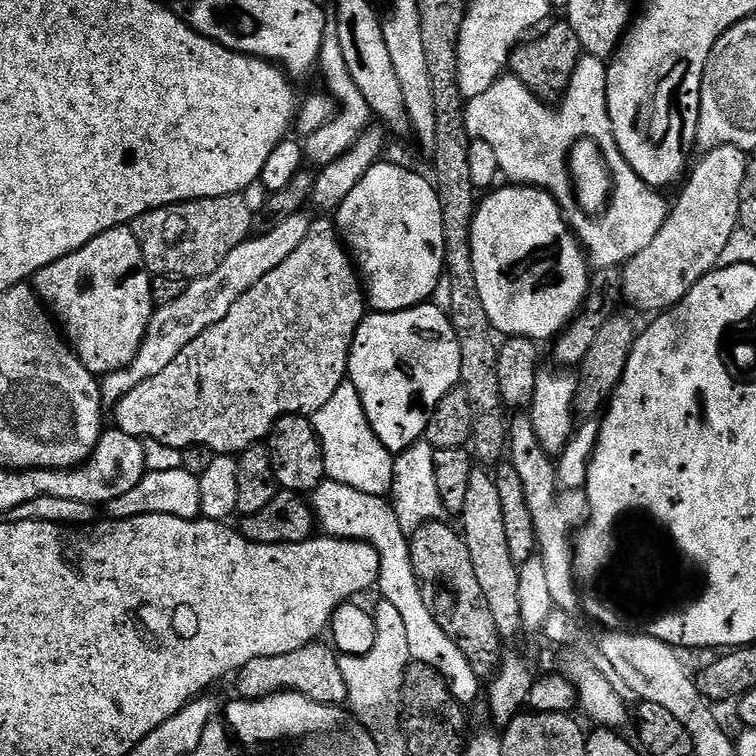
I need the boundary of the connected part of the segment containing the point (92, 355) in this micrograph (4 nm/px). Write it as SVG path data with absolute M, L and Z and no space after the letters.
M121 226L94 237L86 246L58 258L58 262L50 262L50 266L36 273L34 287L37 296L44 301L44 307L62 325L63 335L86 370L93 374L107 374L126 367L142 346L154 311L152 277L142 258L138 238L131 227Z

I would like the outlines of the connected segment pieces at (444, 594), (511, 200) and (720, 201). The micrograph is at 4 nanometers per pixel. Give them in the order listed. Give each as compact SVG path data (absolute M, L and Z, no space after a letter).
M443 519L430 521L411 533L410 558L414 574L420 581L420 590L424 593L424 601L434 622L438 622L454 646L466 654L466 662L470 662L474 674L481 678L491 678L502 663L502 641L498 626L494 626L490 606L486 606L486 597L482 595L478 578L474 574L470 550L466 550L463 535L446 523Z
M505 186L497 187L489 191L488 196L479 201L476 206L476 217L472 219L472 233L470 234L470 250L472 251L472 261L474 262L474 282L478 282L478 298L482 298L482 306L486 306L486 318L490 318L492 328L497 333L501 332L501 337L511 338L513 336L524 336L527 340L541 342L540 340L551 341L559 337L567 329L568 325L576 319L578 313L584 307L584 300L588 297L588 286L590 283L590 265L586 259L586 253L575 233L569 228L564 215L560 211L551 193L538 187L527 186Z
M718 146L703 155L687 173L679 189L680 197L674 200L665 224L650 246L623 265L623 299L640 312L659 314L679 304L707 272L717 267L722 250L741 227L740 195L749 153L734 146Z

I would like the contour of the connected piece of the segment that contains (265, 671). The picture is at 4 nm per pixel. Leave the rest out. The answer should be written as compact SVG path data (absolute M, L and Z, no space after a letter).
M324 642L307 644L302 646L302 650L294 650L290 654L253 658L235 673L235 695L241 700L261 700L276 692L297 692L319 704L344 706L348 702L348 691L340 662L336 649Z

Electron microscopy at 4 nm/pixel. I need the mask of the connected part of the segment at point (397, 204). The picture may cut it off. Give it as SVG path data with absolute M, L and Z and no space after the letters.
M377 162L362 182L350 190L335 213L334 223L366 285L367 303L377 312L401 312L431 301L436 287L439 284L441 287L445 279L442 206L438 202L435 183L427 175L419 176L400 164L384 163Z

